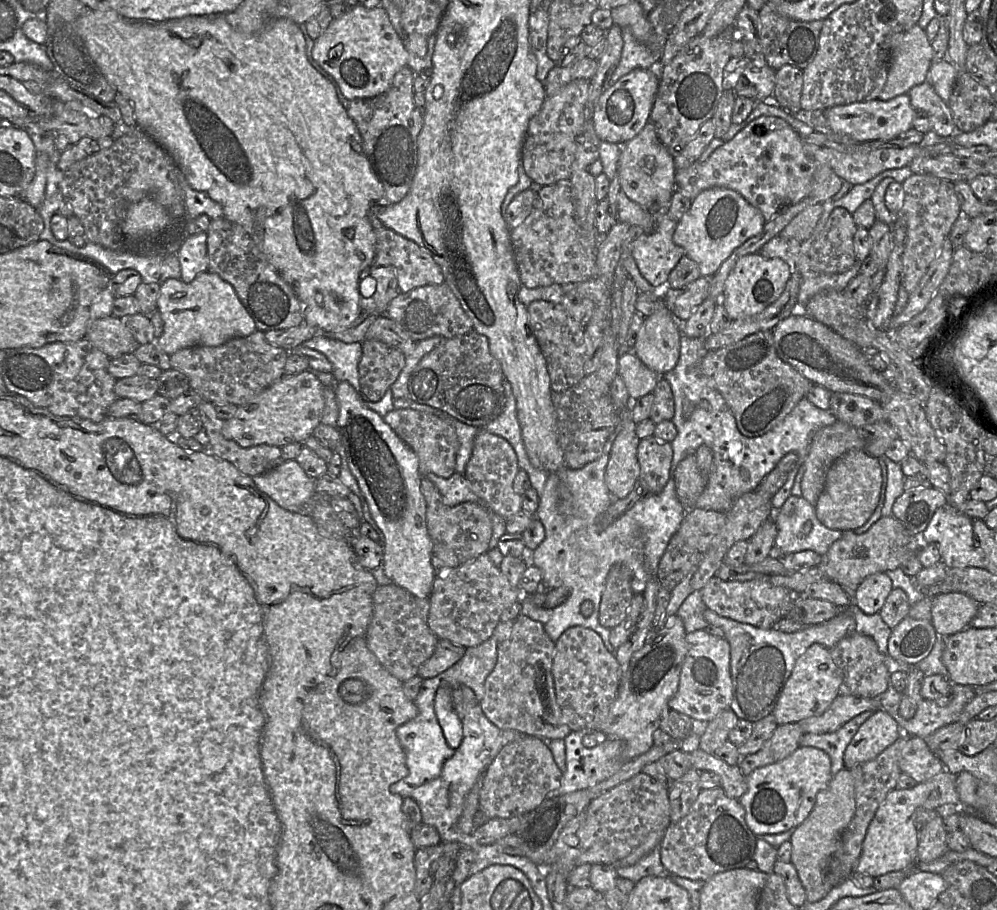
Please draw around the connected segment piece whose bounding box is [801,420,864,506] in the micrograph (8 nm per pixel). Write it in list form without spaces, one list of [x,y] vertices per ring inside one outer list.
[[[840,420],[814,433],[809,453],[802,464],[805,471],[801,480],[802,497],[812,506],[816,505],[825,487],[831,465],[853,449],[864,450],[864,440],[857,428]]]

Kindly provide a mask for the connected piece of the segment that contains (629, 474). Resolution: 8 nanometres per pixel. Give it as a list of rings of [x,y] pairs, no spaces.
[[[631,403],[621,412],[622,429],[616,436],[605,471],[605,484],[615,500],[625,498],[639,479],[637,447],[640,442],[631,416]]]

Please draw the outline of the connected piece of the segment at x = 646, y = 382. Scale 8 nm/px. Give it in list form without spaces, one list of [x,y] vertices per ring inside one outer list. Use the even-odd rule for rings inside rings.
[[[634,351],[622,354],[618,360],[618,375],[623,379],[631,400],[653,392],[660,376],[648,368]]]

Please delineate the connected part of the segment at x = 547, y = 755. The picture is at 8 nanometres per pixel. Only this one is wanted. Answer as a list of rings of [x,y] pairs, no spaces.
[[[522,736],[504,746],[482,775],[482,786],[479,793],[479,806],[490,818],[511,818],[522,816],[537,808],[547,794],[559,788],[563,772],[558,768],[553,755],[544,739],[533,736]]]

